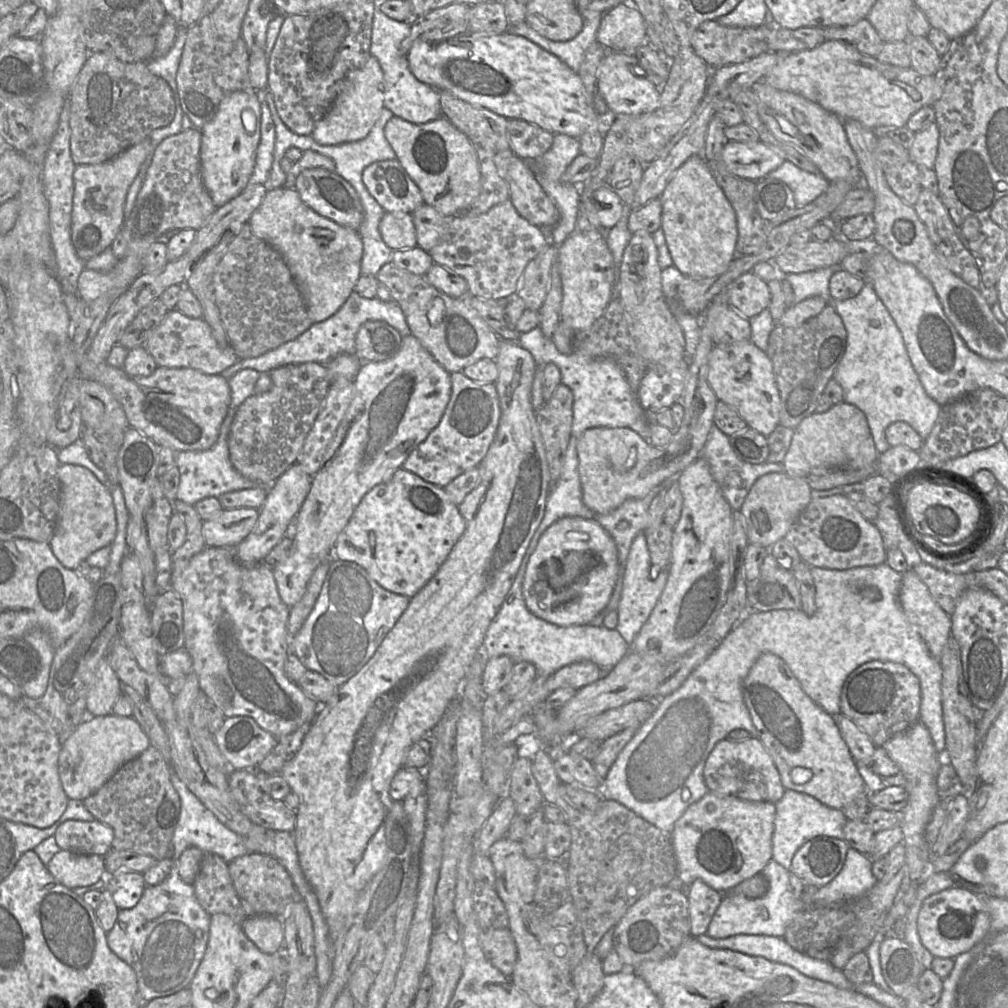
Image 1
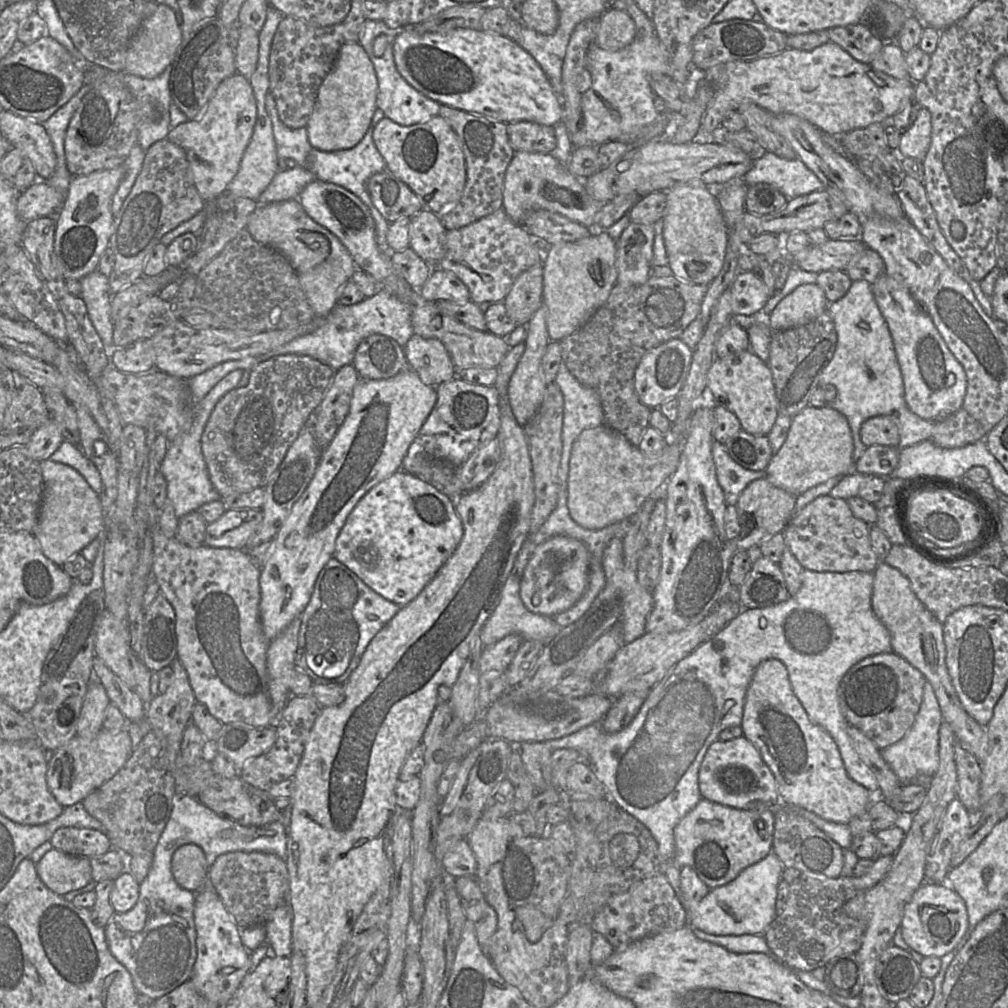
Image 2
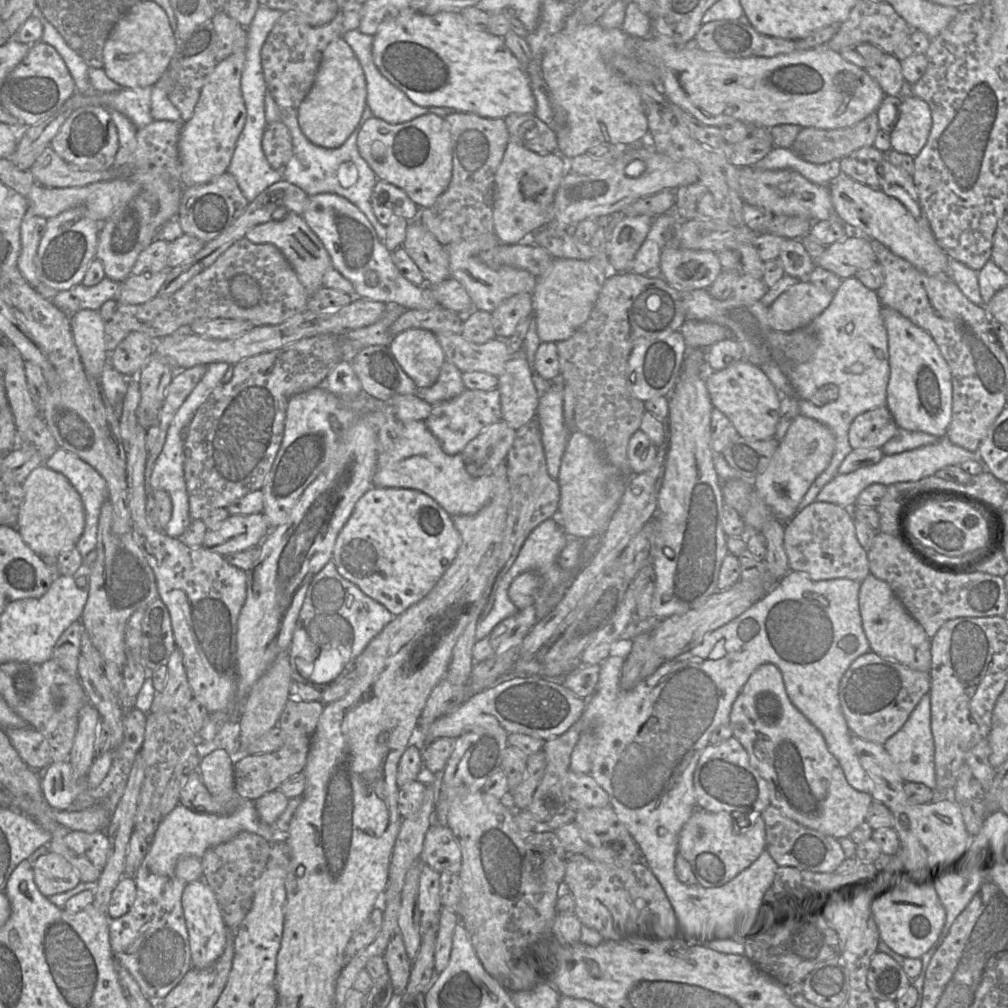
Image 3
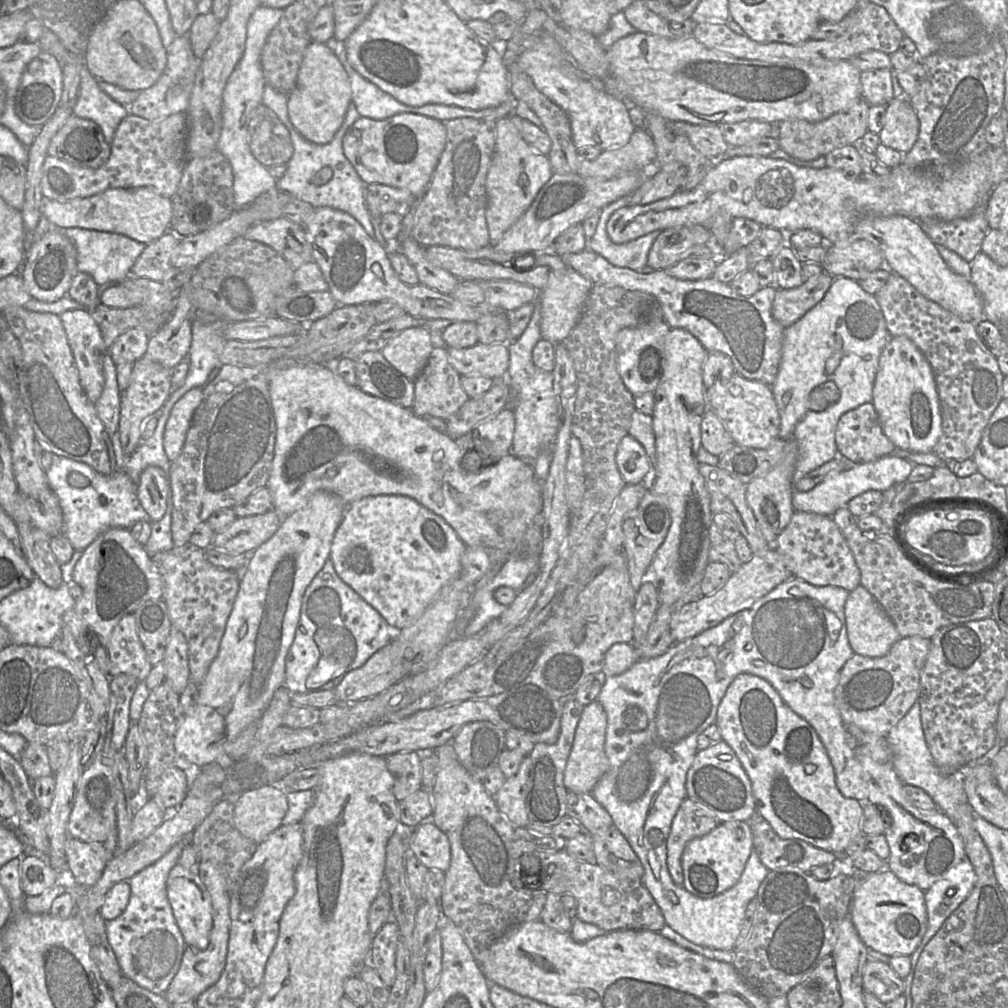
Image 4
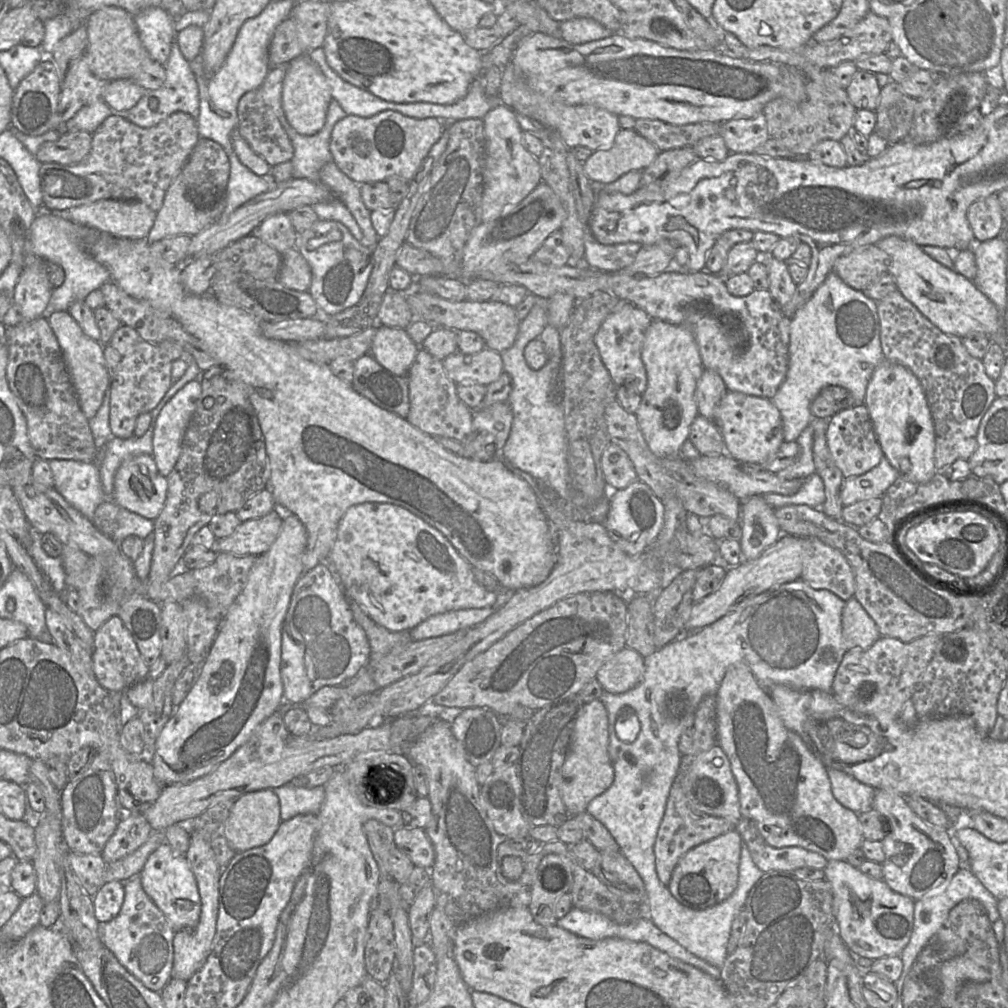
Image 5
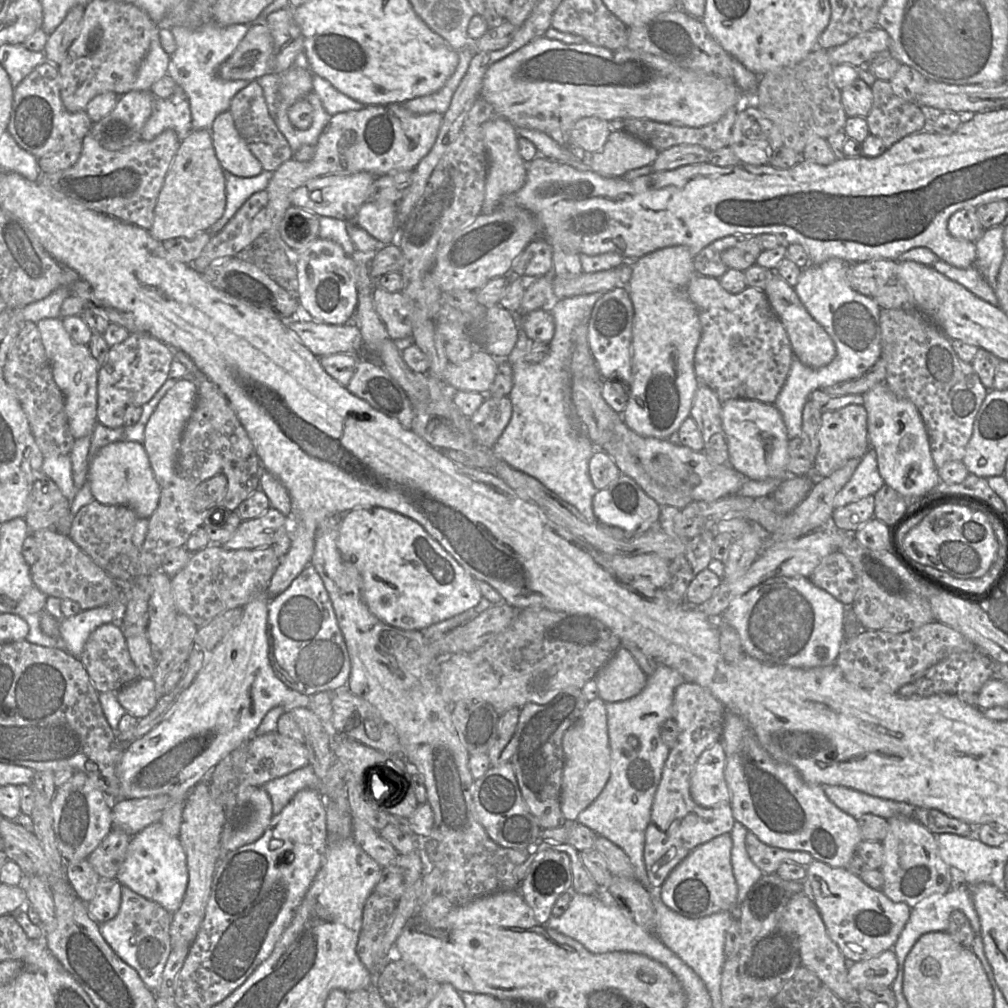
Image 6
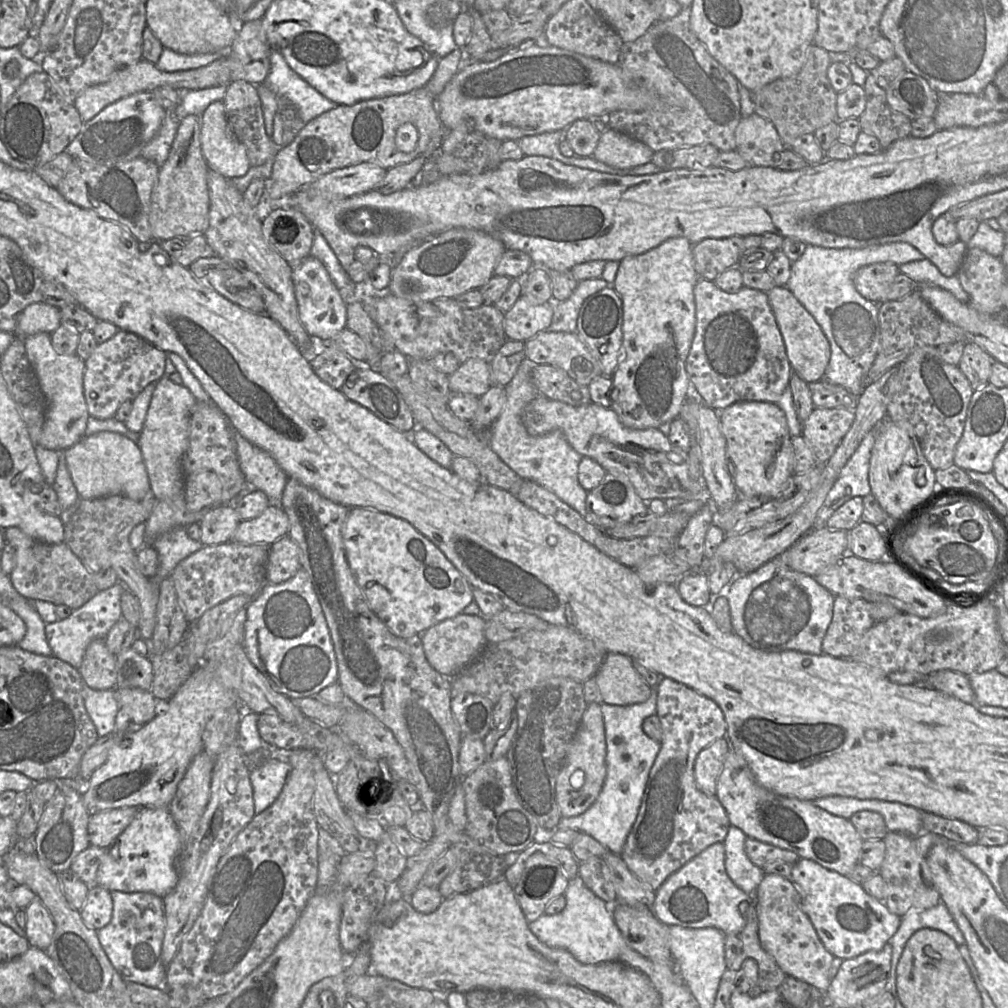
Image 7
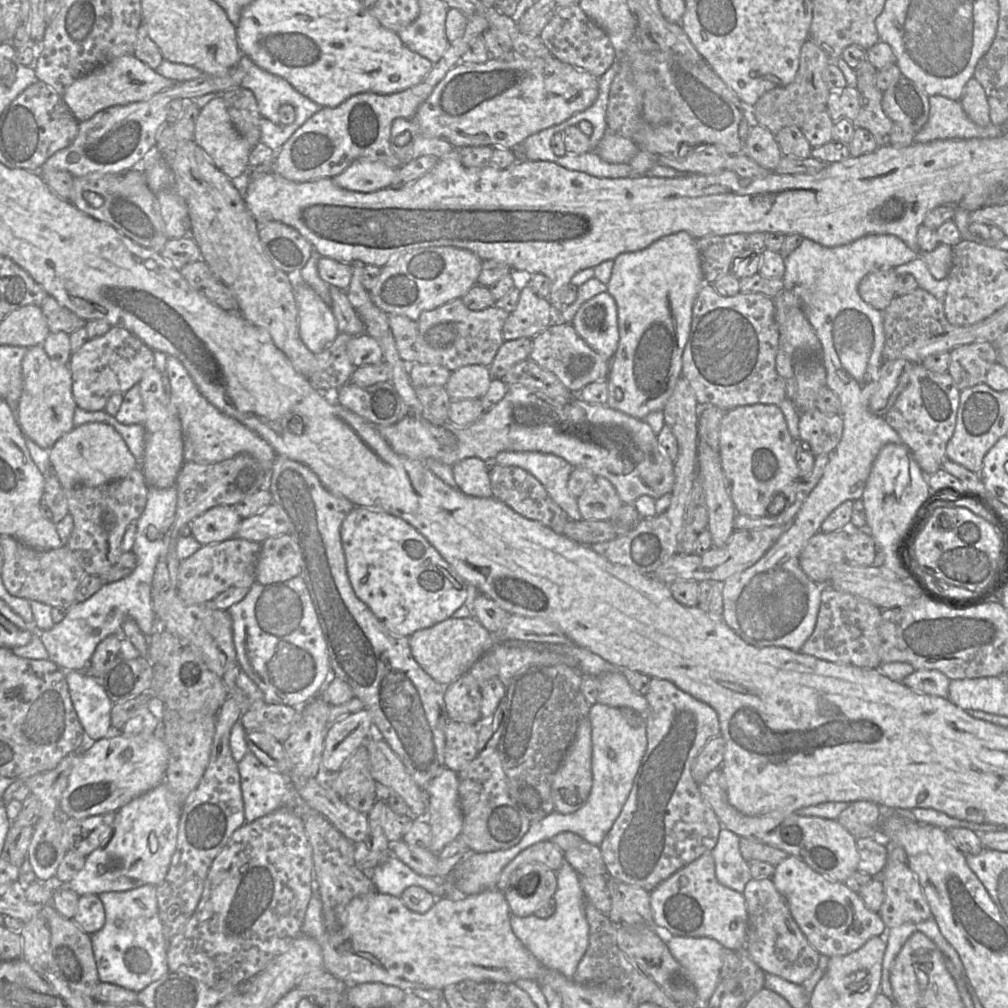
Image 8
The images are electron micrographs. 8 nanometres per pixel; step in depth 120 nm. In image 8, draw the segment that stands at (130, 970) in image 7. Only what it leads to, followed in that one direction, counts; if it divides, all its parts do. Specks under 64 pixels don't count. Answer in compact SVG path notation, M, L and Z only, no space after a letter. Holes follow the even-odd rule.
M146 884L127 891L98 894L105 910L105 924L91 935L100 982L139 992L169 972L167 939L159 916L156 886Z

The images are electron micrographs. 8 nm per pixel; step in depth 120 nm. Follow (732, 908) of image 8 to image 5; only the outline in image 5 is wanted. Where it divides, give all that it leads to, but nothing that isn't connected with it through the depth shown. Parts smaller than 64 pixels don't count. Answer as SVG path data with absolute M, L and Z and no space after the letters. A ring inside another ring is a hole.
M731 830L686 852L667 885L672 896L693 910L703 910L726 900L738 885L741 844L739 832Z

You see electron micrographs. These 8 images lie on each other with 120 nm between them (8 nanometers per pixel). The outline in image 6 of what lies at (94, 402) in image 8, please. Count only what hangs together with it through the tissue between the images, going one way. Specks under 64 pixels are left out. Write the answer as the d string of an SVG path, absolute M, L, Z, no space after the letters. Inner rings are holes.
M131 333L123 342L110 347L98 371L97 422L112 429L125 427L126 408L142 407L153 398L169 378L173 357L172 348L145 333Z

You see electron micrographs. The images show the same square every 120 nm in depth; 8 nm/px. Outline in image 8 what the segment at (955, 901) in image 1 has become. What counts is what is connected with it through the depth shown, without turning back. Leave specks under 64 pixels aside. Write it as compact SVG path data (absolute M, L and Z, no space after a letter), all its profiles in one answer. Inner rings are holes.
M788 855L775 866L771 880L778 892L785 898L793 919L810 945L822 955L832 957L849 954L863 946L870 938L887 932L880 915L868 910L858 893L850 890L845 883L827 880L794 856Z

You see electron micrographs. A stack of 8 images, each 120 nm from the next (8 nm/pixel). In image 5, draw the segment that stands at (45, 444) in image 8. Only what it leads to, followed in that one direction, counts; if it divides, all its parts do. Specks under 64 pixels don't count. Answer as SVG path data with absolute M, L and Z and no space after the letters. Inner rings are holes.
M68 310L54 312L47 320L61 348L80 408L86 418L91 420L102 405L111 381L104 359L104 344L85 335Z

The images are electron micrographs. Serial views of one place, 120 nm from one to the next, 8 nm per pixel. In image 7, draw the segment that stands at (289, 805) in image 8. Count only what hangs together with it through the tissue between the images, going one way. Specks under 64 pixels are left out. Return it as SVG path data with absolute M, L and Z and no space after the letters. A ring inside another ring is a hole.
M286 756L272 757L262 765L250 770L255 814L269 808L279 797L290 773Z

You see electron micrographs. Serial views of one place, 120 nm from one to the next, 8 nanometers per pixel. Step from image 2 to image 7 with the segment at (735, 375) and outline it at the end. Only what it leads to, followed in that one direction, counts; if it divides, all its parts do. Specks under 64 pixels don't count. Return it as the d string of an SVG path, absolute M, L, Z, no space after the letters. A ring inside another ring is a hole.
M741 401L720 411L719 422L738 499L781 496L794 474L792 437L784 412L776 403Z

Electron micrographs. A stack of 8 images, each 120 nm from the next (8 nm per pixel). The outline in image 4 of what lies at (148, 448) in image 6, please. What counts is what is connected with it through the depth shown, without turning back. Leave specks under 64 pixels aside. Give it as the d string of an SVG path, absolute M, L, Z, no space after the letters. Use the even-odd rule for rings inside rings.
M200 387L190 389L171 410L163 434L163 447L171 462L182 451L191 419L202 400L202 390Z

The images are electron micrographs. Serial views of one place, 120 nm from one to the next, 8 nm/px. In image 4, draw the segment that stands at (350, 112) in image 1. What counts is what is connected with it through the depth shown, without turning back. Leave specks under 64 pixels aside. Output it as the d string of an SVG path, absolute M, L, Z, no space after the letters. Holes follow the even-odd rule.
M312 42L304 53L296 85L287 95L288 114L295 129L310 142L329 143L344 122L351 96L348 74L334 52L325 43Z

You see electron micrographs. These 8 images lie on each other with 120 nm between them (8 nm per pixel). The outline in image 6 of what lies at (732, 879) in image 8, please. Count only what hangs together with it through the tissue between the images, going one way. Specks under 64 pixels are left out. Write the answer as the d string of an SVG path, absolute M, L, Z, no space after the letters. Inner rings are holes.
M738 822L734 823L730 832L732 839L731 865L738 889L738 906L743 903L751 887L764 875L751 861L746 851L745 837L747 833L747 829Z

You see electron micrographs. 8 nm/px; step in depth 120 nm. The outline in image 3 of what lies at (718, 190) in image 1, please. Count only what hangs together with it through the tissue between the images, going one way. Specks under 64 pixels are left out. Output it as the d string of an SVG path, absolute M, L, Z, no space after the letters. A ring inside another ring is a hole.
M672 239L660 260L662 277L679 290L709 289L723 270L717 252L684 249Z

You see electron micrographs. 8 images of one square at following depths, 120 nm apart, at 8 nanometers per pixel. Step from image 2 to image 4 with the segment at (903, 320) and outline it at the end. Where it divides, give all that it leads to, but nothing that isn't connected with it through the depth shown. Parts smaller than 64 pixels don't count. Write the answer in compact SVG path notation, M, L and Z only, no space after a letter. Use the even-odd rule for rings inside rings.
M889 337L879 357L871 404L883 433L896 448L914 453L933 451L941 434L936 384L930 364L908 338Z

